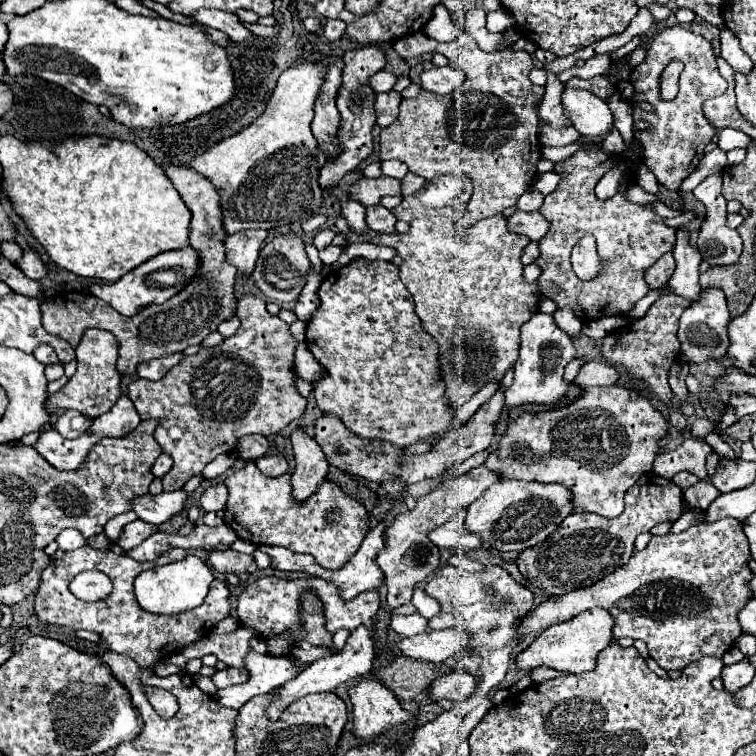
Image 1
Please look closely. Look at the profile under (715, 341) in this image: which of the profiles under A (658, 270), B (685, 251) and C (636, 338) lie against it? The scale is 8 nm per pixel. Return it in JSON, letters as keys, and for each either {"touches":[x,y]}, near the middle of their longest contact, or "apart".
{"A":"apart","B":{"touches":[698,296]},"C":{"touches":[678,329]}}

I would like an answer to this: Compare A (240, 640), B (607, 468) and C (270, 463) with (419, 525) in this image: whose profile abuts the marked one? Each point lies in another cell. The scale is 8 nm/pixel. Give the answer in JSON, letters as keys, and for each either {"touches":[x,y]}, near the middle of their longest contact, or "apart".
{"A":"apart","B":{"touches":[493,470]},"C":"apart"}

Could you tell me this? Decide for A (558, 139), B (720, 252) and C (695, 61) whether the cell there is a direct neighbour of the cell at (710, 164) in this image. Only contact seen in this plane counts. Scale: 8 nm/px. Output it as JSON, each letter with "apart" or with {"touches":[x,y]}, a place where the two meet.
{"A":"apart","B":{"touches":[705,178]},"C":{"touches":[689,173]}}

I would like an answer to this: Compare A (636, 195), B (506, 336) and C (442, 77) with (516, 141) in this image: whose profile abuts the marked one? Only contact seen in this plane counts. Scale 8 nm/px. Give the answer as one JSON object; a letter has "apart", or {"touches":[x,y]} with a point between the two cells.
{"A":"apart","B":{"touches":[467,205]},"C":{"touches":[452,90]}}

